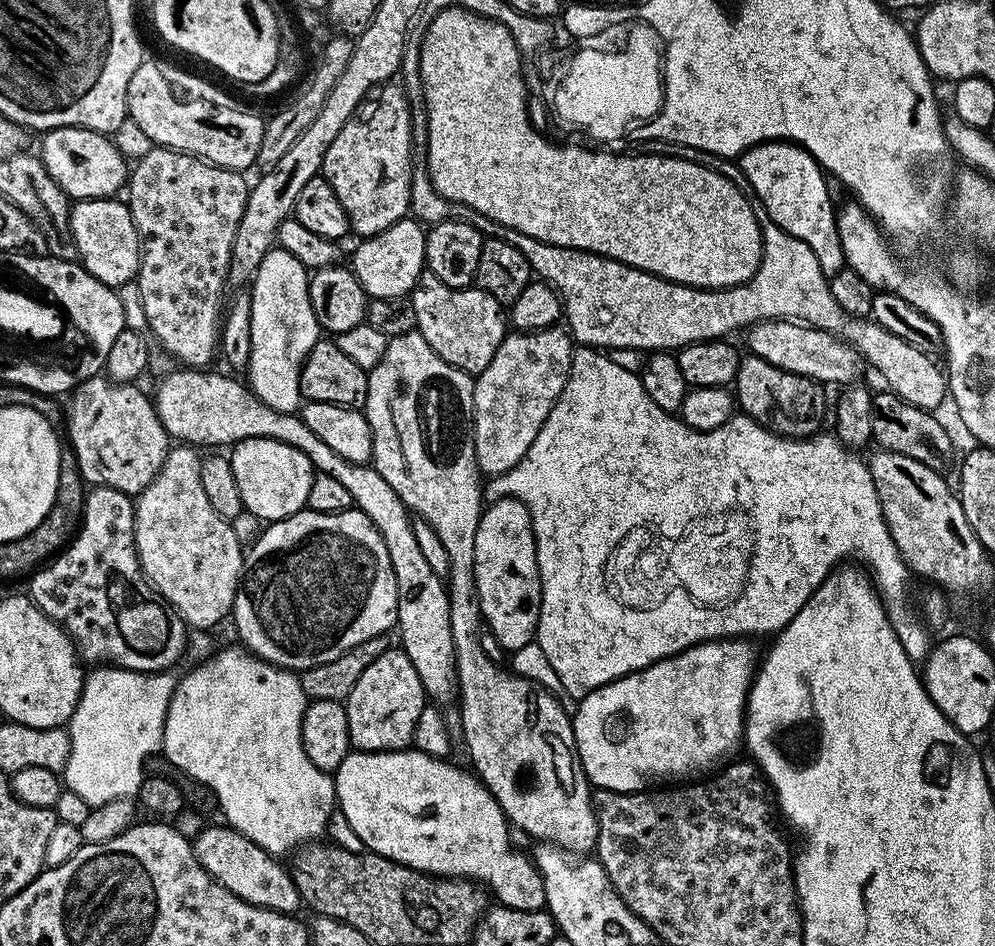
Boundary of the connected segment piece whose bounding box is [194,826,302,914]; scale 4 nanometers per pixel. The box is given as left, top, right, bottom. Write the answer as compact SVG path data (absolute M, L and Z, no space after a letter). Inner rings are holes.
M204 826L194 837L194 847L198 862L230 894L242 898L242 902L250 902L259 908L269 908L275 912L285 914L299 913L302 908L300 891L296 889L296 883L292 881L291 871L284 868L277 857L271 856L266 850L262 850L250 838L236 831L231 826L224 828L210 828Z

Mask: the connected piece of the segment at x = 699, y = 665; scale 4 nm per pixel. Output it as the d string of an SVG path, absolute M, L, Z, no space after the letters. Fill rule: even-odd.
M733 638L730 640L711 640L705 644L696 644L692 648L682 650L670 658L662 658L642 670L632 672L629 676L618 678L590 694L579 697L570 719L572 729L574 730L574 738L576 739L576 756L580 760L580 765L586 774L589 785L593 789L610 792L642 792L649 786L668 786L673 782L684 782L689 778L696 778L701 774L711 773L717 767L715 764L731 748L741 747L744 735L744 718L748 707L748 691L752 688L752 677L755 676L758 667L758 652L756 656L756 648L752 643L753 641L748 638Z

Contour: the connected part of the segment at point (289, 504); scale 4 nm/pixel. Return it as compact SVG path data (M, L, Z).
M246 438L231 445L230 459L234 479L238 481L238 494L242 494L244 512L247 515L256 517L260 522L271 522L285 520L286 517L292 516L296 512L305 511L314 469L310 458L306 458L306 454L302 454L302 450L298 450L286 442L278 442L270 438Z

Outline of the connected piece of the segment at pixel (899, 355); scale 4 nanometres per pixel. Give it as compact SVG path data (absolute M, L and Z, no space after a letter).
M416 110L412 113L412 122L411 122L411 206L410 212L411 215L424 224L433 224L438 221L444 220L461 220L466 222L470 226L474 226L474 230L478 230L481 236L490 239L490 240L501 240L506 242L510 246L514 246L514 250L519 250L522 255L526 258L526 262L529 266L532 267L533 273L539 279L543 280L546 284L551 284L553 288L556 289L557 294L560 296L560 303L562 305L562 316L566 321L567 331L570 333L573 341L577 345L587 346L589 348L595 348L597 350L612 350L608 348L641 348L644 351L644 354L651 354L653 352L663 352L665 350L679 350L685 348L688 344L697 344L703 340L718 340L721 338L731 337L731 332L736 332L739 328L747 329L749 326L754 324L760 324L763 320L795 320L802 324L807 324L810 328L820 328L824 332L829 332L831 336L838 336L841 340L845 340L848 345L852 348L855 348L857 352L860 353L863 363L868 364L872 368L876 368L876 372L885 380L887 387L891 391L895 392L896 395L900 396L906 402L910 402L914 406L919 408L927 408L929 410L936 410L936 407L939 406L943 400L946 400L946 397L949 395L948 382L945 376L945 373L942 371L941 365L940 368L935 364L933 357L927 352L922 350L914 350L914 346L910 346L906 342L902 342L902 338L898 338L894 334L890 334L886 330L882 330L882 326L878 326L871 318L857 318L851 316L842 310L842 306L835 301L834 295L831 293L831 286L829 284L829 277L824 275L824 271L820 268L821 257L818 255L817 249L813 247L809 241L799 240L794 238L788 233L788 229L780 228L768 215L764 214L759 217L760 221L760 234L764 238L764 253L760 259L760 268L756 271L752 277L745 284L738 284L735 288L692 288L689 284L675 284L672 280L663 280L660 276L655 276L649 272L643 272L638 270L634 266L626 266L622 262L617 260L611 260L605 256L600 256L596 252L585 252L583 248L567 248L566 246L554 246L553 244L547 244L542 242L538 238L530 238L526 234L522 234L518 230L510 230L510 226L502 226L498 222L494 222L490 218L486 218L482 214L478 214L478 210L470 210L470 206L462 206L462 202L450 202L445 196L438 194L432 186L432 179L429 176L428 172L428 146L429 146L429 118L428 113L423 110Z

